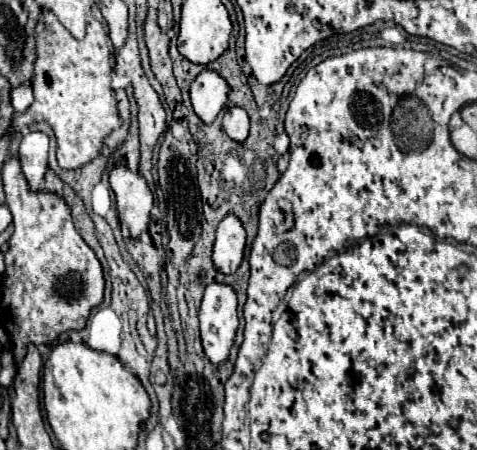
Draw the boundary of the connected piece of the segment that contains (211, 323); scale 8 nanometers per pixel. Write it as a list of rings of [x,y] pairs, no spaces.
[[[209,284],[205,288],[199,308],[199,324],[205,356],[211,364],[223,364],[229,358],[239,326],[233,288],[223,284]]]

